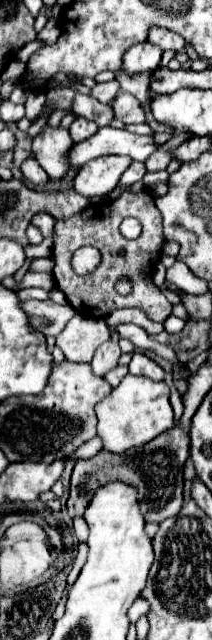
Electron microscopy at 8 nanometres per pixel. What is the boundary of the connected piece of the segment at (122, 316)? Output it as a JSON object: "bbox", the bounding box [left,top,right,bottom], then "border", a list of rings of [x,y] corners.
{"bbox":[104,309,162,335],"border":[[[120,309],[120,311],[114,311],[112,315],[108,315],[108,317],[104,317],[104,321],[108,323],[108,325],[120,325],[120,323],[136,323],[136,325],[140,325],[140,327],[144,327],[150,335],[152,333],[158,333],[158,331],[162,331],[162,325],[160,323],[154,323],[154,321],[150,321],[146,315],[142,315],[142,311],[138,311],[138,309]]]}

